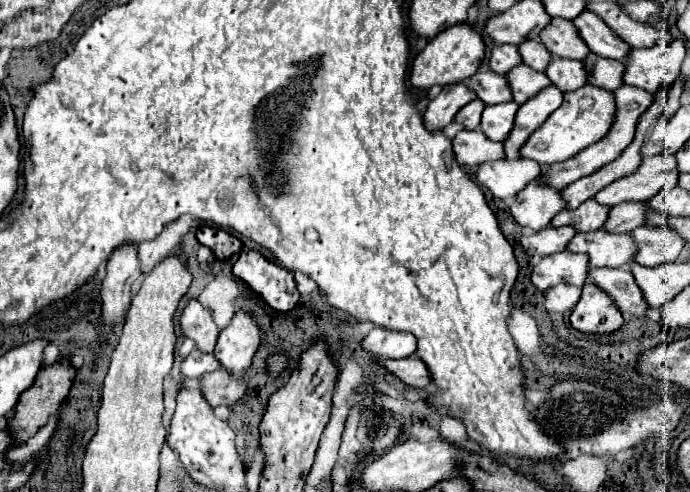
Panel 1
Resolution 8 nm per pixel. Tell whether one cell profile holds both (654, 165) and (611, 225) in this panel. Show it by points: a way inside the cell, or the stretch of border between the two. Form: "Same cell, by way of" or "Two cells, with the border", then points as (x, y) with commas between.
Two cells, with the border (610, 207), (628, 201), (647, 202)

